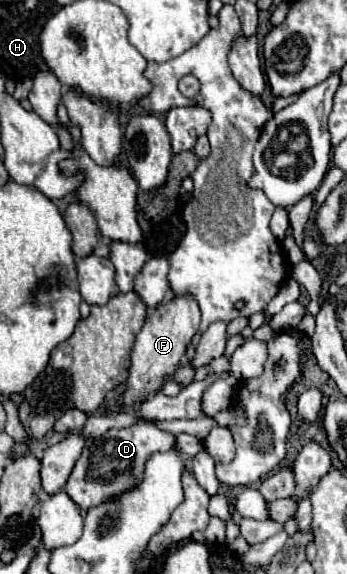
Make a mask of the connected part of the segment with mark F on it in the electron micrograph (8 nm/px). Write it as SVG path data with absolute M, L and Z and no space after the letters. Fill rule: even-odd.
M176 295L168 301L162 301L156 309L152 309L146 317L142 331L136 335L136 343L132 349L132 367L128 375L128 389L120 399L120 405L132 407L144 401L148 395L156 393L164 379L170 379L172 373L180 367L180 361L186 353L186 347L196 333L200 323L200 309L194 295Z

